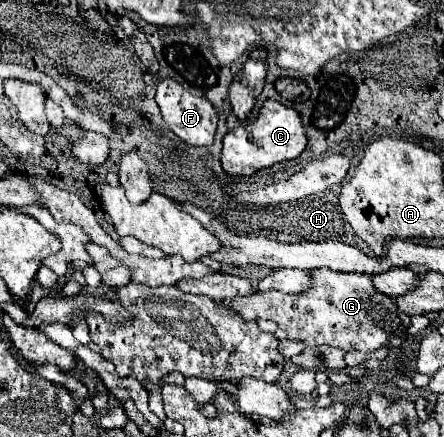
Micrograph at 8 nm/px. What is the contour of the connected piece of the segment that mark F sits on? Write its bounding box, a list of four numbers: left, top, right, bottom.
[156,78,218,146]

